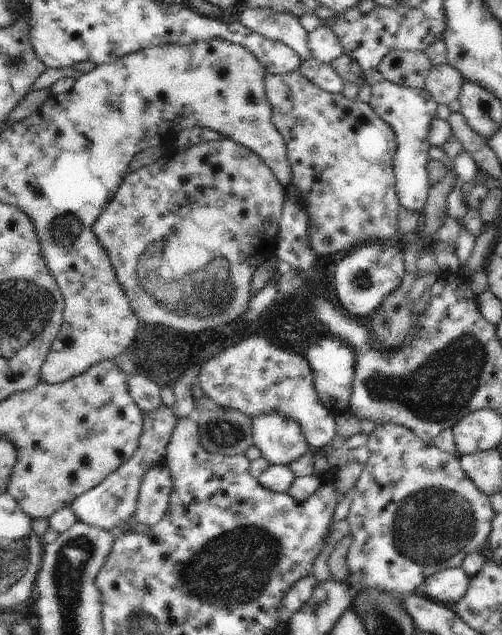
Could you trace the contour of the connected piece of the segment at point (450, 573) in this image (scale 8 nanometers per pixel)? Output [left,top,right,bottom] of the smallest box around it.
[417,567,469,605]

